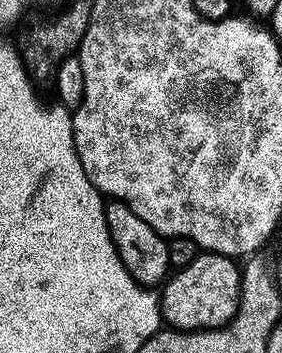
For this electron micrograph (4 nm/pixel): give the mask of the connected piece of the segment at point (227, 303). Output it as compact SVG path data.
M201 251L196 255L198 257L194 261L187 262L178 273L176 270L164 282L163 288L160 290L161 316L166 326L188 330L217 329L221 325L226 325L235 315L237 304L239 303L239 295L241 294L241 269L238 262L234 258L224 257L222 253Z

